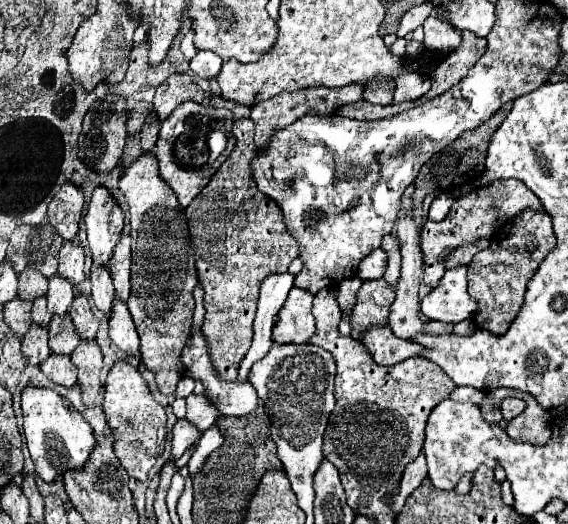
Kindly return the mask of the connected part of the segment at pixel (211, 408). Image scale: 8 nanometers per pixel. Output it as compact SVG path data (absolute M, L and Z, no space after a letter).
M190 394L186 398L186 406L188 406L188 412L186 412L186 420L192 422L200 432L208 430L216 418L218 418L218 410L216 410L216 404L210 402L204 394L202 396L196 396L196 394Z

